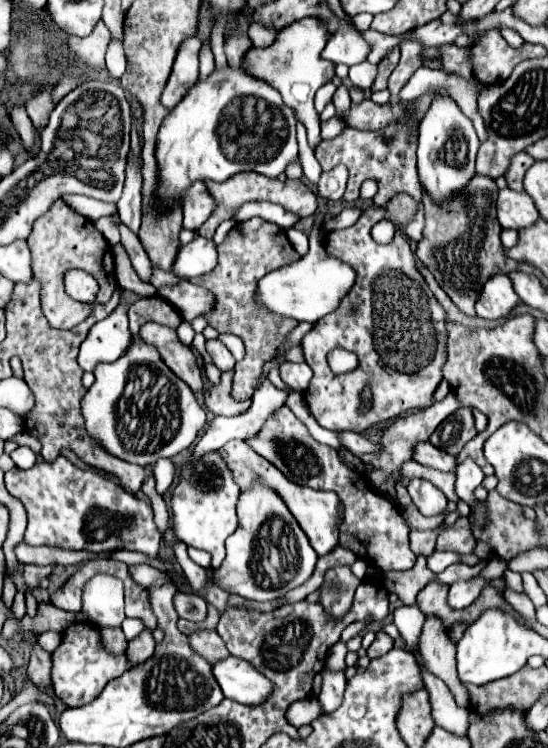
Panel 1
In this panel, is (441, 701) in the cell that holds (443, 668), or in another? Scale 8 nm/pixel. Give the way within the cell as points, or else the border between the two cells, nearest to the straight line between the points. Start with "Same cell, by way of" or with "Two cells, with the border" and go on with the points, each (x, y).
Two cells, with the border (424, 665), (427, 671), (430, 671), (430, 674), (434, 674), (434, 676), (441, 678), (446, 683), (450, 692), (454, 695), (454, 700), (460, 706)

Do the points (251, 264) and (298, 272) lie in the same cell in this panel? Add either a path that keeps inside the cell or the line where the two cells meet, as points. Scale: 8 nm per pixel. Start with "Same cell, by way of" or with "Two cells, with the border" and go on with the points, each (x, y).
Two cells, with the border (263, 307), (259, 305), (256, 299), (258, 282), (266, 274), (278, 270), (282, 266), (293, 264), (301, 257)

